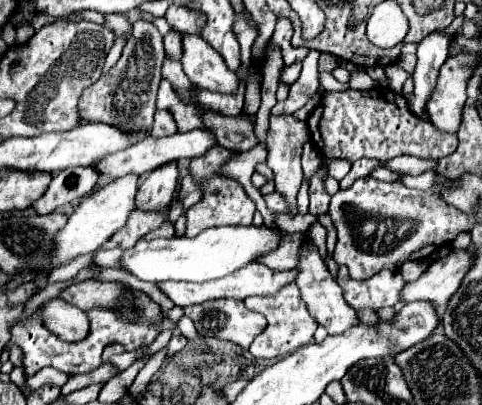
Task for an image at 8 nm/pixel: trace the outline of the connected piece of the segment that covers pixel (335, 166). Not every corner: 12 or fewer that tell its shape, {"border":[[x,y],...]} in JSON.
{"border":[[338,159],[330,163],[330,177],[342,181],[350,171],[350,161]]}

